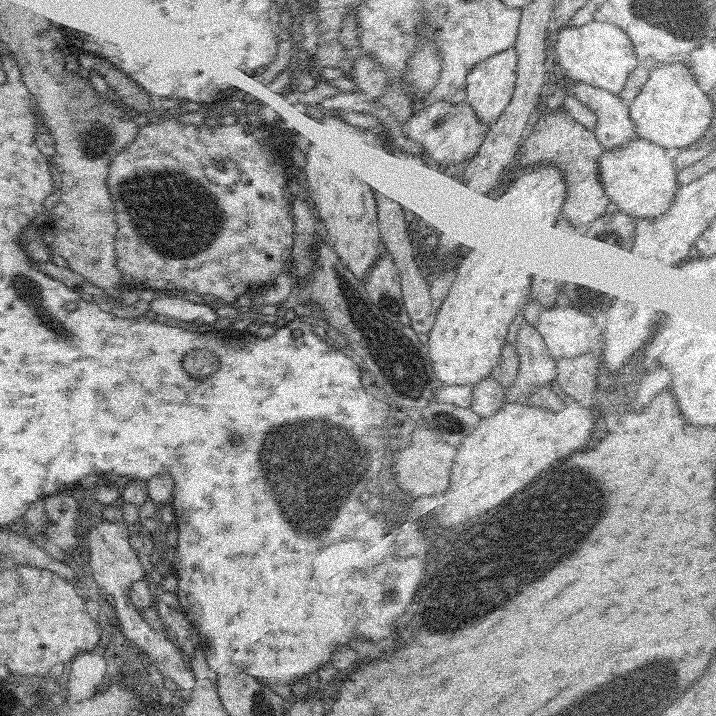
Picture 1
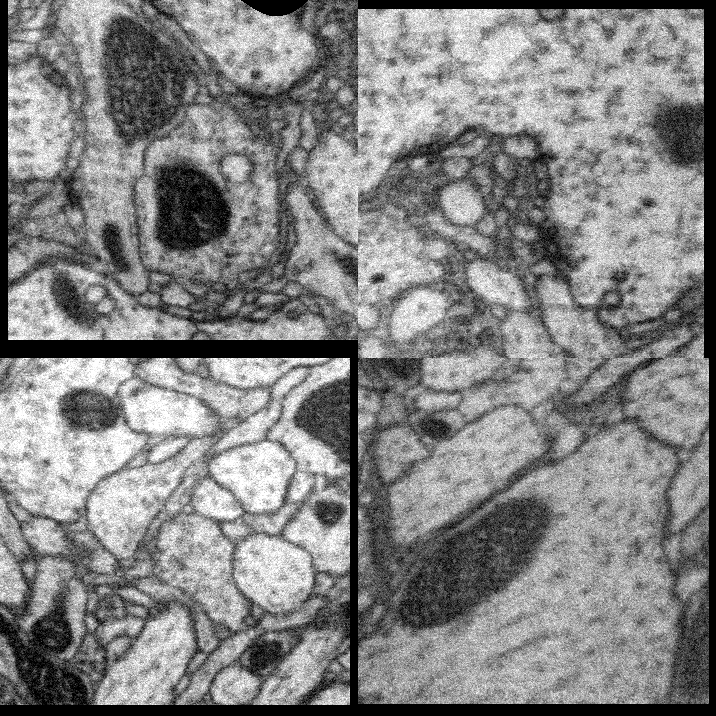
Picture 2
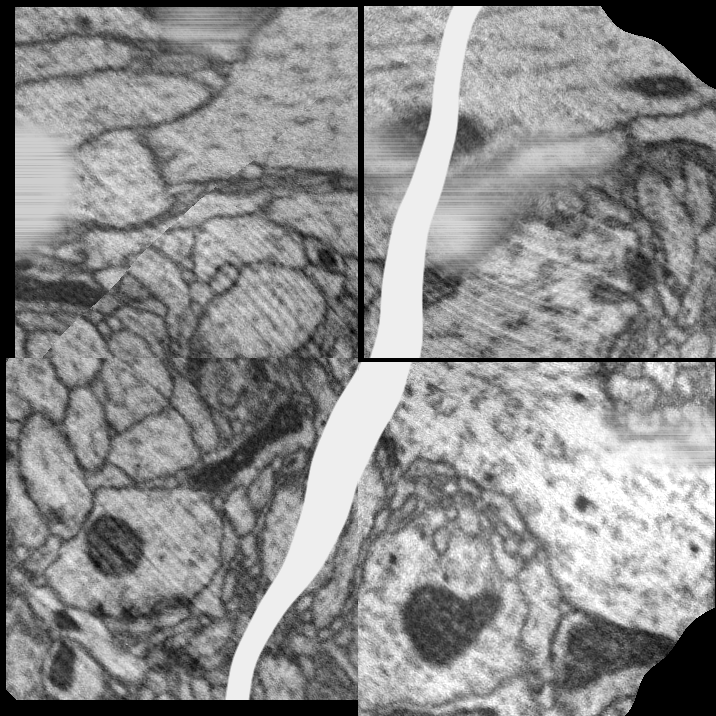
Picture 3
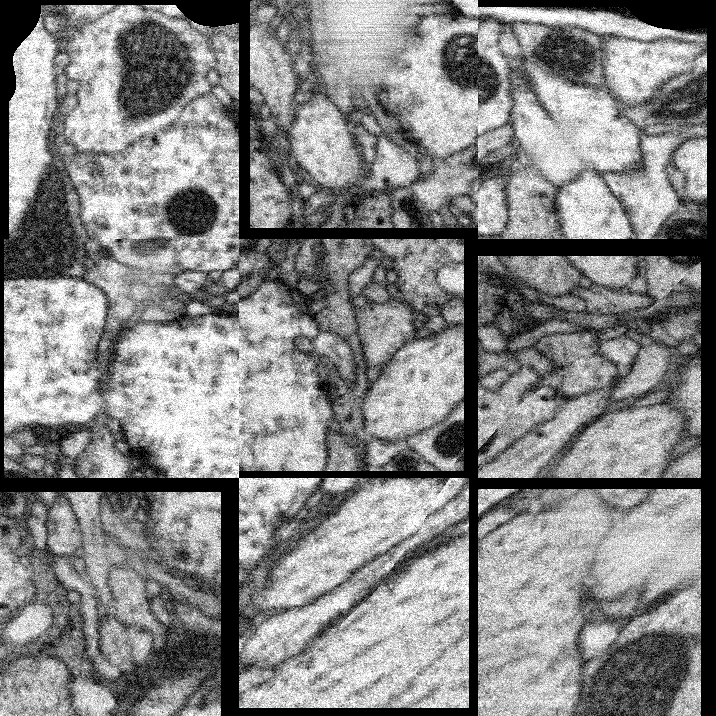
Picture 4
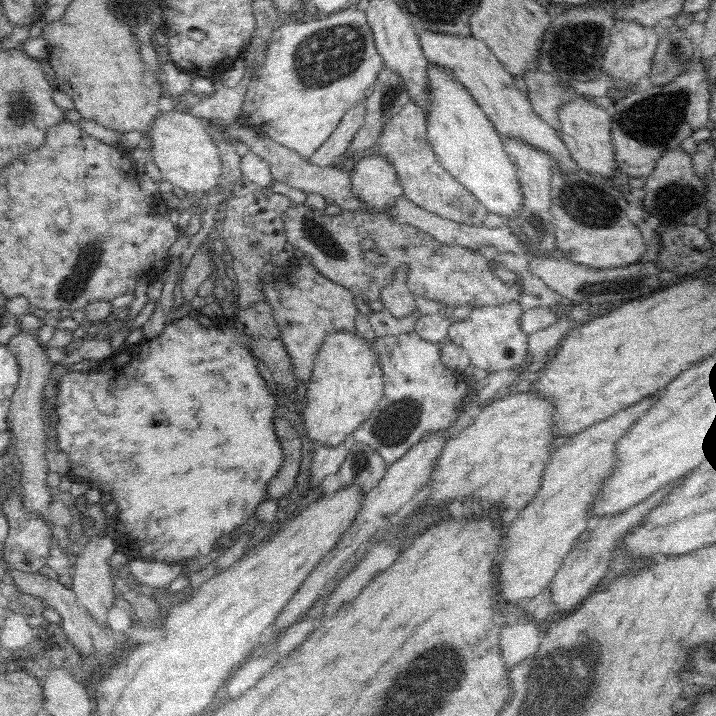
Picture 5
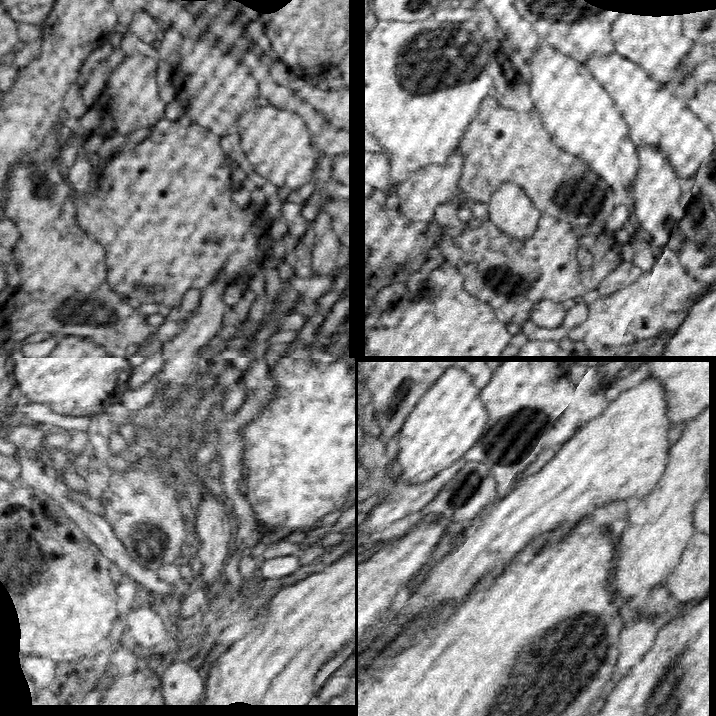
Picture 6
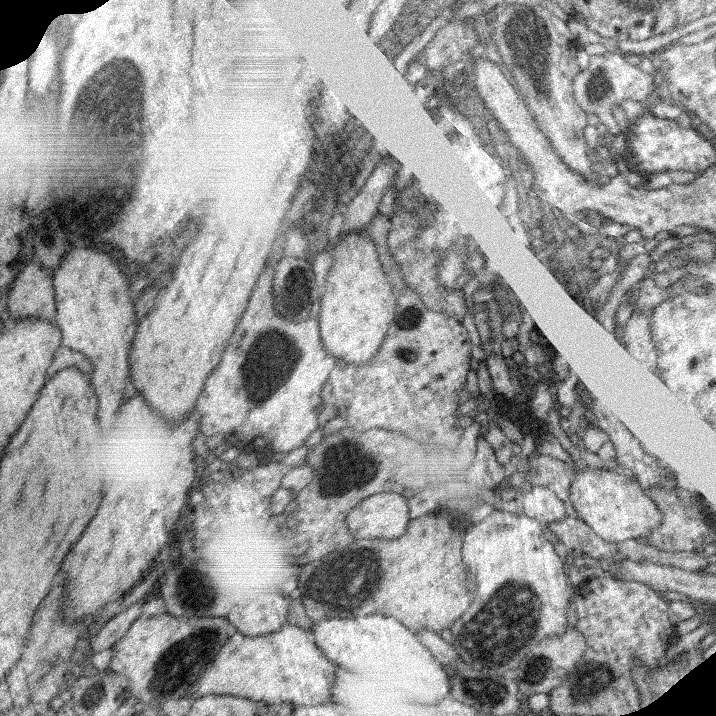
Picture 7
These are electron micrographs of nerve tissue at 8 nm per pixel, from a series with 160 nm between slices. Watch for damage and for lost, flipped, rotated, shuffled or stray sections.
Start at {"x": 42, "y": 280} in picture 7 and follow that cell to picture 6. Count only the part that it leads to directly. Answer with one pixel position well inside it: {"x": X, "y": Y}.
{"x": 701, "y": 568}

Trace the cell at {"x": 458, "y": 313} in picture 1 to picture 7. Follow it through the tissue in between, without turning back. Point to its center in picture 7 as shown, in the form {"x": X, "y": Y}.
{"x": 357, "y": 307}

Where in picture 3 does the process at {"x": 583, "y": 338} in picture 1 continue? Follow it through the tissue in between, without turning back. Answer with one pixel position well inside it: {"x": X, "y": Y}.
{"x": 162, "y": 278}

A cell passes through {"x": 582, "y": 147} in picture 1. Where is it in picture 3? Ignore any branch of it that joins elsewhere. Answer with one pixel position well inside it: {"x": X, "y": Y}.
{"x": 134, "y": 377}

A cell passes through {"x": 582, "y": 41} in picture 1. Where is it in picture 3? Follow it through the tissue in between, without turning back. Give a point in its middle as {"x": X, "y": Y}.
{"x": 27, "y": 383}

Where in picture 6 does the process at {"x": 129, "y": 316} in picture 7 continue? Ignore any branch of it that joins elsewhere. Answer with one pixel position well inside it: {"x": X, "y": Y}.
{"x": 661, "y": 526}

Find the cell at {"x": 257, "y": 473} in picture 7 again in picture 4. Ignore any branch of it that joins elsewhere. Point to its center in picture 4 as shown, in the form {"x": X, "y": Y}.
{"x": 585, "y": 370}

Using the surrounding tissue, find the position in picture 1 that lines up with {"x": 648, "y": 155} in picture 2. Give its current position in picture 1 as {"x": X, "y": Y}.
{"x": 268, "y": 500}

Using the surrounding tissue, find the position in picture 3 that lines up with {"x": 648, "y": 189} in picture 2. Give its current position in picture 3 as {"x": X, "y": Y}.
{"x": 528, "y": 297}

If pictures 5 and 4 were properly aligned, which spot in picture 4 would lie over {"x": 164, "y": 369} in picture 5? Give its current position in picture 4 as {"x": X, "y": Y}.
{"x": 235, "y": 350}

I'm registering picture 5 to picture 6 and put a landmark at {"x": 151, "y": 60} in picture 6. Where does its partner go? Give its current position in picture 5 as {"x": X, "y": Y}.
{"x": 27, "y": 64}

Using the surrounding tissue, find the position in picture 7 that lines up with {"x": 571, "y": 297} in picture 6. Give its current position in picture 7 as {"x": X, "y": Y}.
{"x": 290, "y": 500}

